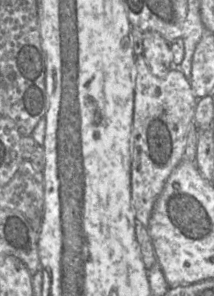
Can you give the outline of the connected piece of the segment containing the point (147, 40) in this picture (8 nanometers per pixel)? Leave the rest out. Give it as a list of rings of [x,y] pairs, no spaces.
[[[144,31],[143,56],[150,71],[158,77],[165,76],[171,69],[173,54],[170,43],[160,34]]]

